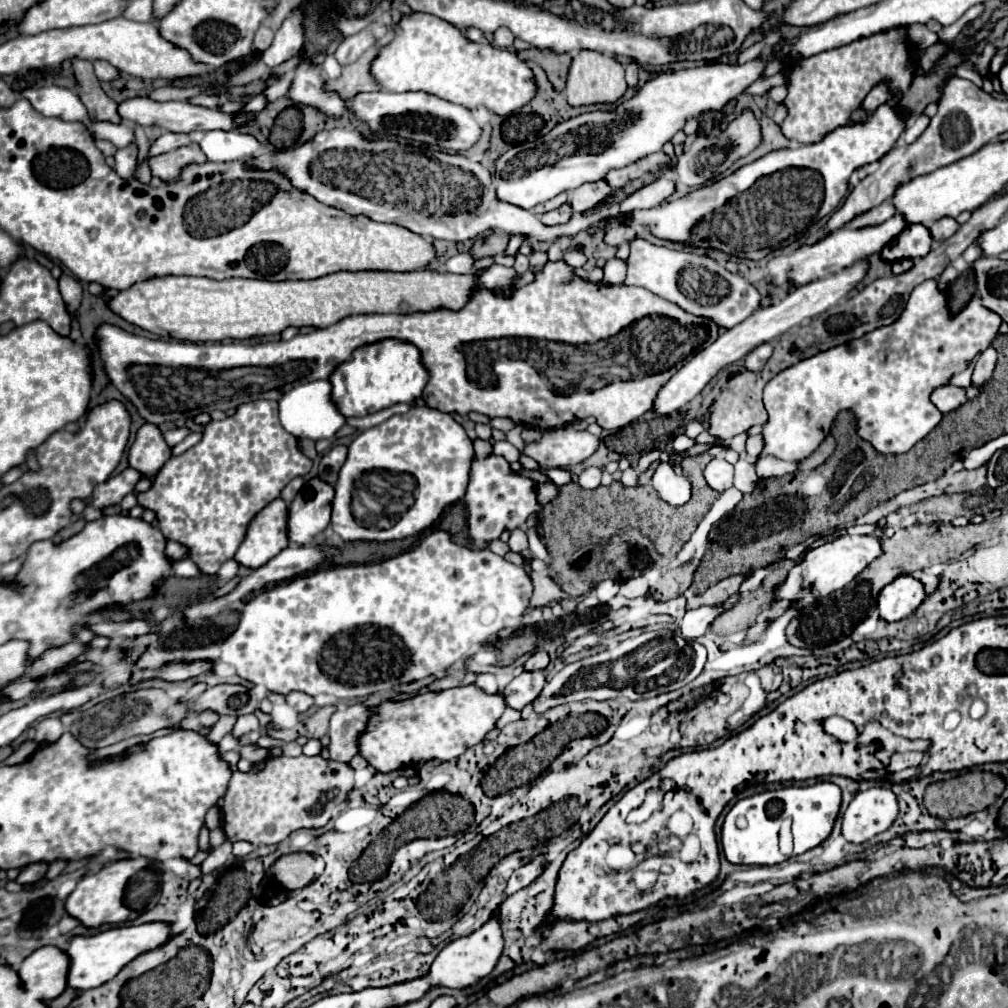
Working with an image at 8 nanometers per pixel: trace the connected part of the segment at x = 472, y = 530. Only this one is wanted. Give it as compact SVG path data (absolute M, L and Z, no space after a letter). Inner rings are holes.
M487 455L485 459L473 457L467 493L463 497L467 505L467 527L473 541L495 541L503 531L515 531L527 523L531 515L541 511L537 483L529 477L515 473L505 457Z

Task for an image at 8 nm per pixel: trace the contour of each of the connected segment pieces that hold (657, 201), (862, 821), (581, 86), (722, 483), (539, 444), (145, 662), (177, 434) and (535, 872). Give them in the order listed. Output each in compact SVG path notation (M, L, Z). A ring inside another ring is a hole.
M657 179L641 189L637 189L635 193L631 193L629 197L625 197L619 203L621 213L631 213L637 209L653 209L657 205L661 205L669 195L675 193L675 185L669 179Z
M873 787L859 791L853 801L849 803L847 811L843 813L843 823L849 823L843 831L853 831L857 829L857 837L851 837L847 833L847 841L851 843L865 843L877 833L887 831L895 817L899 813L897 807L897 797L891 789L887 787Z
M579 51L577 57L571 63L569 77L567 77L567 87L565 87L565 97L571 107L581 107L581 105L595 105L595 103L617 103L623 99L627 91L625 83L625 69L621 63L617 63L613 57L601 55L597 51Z
M713 459L705 471L703 471L703 477L707 481L707 485L717 491L717 493L723 493L727 489L733 487L733 465L723 461L723 459Z
M571 425L555 427L543 431L539 441L525 445L523 453L539 461L543 467L571 467L585 461L597 447L601 439L589 431L573 429Z
M157 645L155 647L147 647L147 651L139 657L139 661L135 663L137 669L159 669L163 667L167 661L173 661L175 657L169 653L169 651L163 651L159 649Z
M178 428L169 430L164 434L167 444L173 448L175 445L180 443L185 437L187 437L191 431L187 428Z
M543 853L535 855L529 863L521 865L519 869L513 871L513 875L511 875L509 883L507 883L505 893L511 895L511 893L515 893L515 891L519 891L519 889L523 889L527 885L531 885L545 871L545 867L547 867L547 855L543 855Z

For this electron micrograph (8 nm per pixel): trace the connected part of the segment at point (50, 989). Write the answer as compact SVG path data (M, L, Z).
M41 947L31 953L17 969L19 981L27 991L35 991L41 1001L51 1001L67 987L69 959L59 947Z

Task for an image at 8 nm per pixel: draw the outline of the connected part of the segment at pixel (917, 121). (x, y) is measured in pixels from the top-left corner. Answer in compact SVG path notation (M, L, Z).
M921 113L921 115L911 118L897 143L900 144L902 139L907 145L917 141L917 137L923 133L923 129L927 129L927 125L929 125L929 117L925 115L925 113Z

